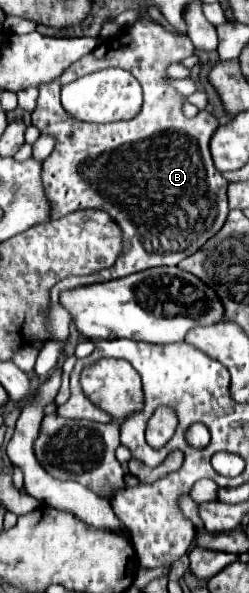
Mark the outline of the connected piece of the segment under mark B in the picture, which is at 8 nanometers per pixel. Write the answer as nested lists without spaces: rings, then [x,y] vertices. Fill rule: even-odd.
[[[143,18],[127,26],[127,30],[123,30],[117,38],[101,40],[91,54],[85,54],[83,58],[79,58],[79,62],[73,62],[59,78],[55,78],[55,82],[45,82],[43,86],[37,86],[39,98],[37,98],[37,108],[31,114],[31,124],[35,124],[45,134],[53,134],[57,140],[51,156],[43,160],[43,184],[47,198],[53,206],[51,220],[57,220],[75,210],[99,208],[111,214],[111,218],[115,218],[115,222],[123,228],[123,254],[119,256],[113,268],[101,270],[91,276],[69,276],[51,288],[49,330],[55,340],[65,340],[69,336],[71,314],[67,314],[67,310],[63,310],[63,304],[59,302],[63,290],[117,280],[153,266],[177,266],[183,258],[201,250],[203,244],[223,228],[229,216],[229,206],[227,206],[229,180],[223,178],[223,174],[215,168],[209,152],[209,142],[215,130],[219,128],[219,122],[209,112],[199,112],[195,118],[187,118],[183,114],[183,104],[187,102],[187,98],[181,96],[171,86],[171,78],[167,74],[169,64],[173,62],[179,64],[183,58],[191,56],[193,52],[195,48],[187,36],[173,36],[165,32],[165,28],[161,28],[157,22]],[[109,66],[129,70],[139,80],[139,84],[143,86],[141,112],[133,120],[121,120],[111,124],[87,124],[71,118],[61,106],[59,100],[61,88],[67,82],[77,80],[79,76]]]

